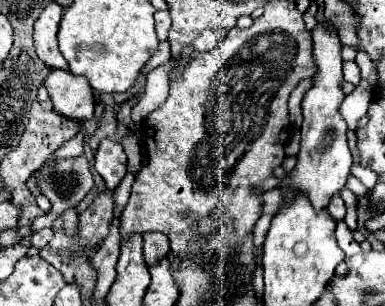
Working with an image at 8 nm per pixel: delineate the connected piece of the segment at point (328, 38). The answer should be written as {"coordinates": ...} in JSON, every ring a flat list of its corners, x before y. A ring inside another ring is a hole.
{"coordinates":[[322,20,322,24,316,24,312,30,314,40,314,60,318,66,318,72,314,76,314,86,306,92,302,102,302,142,300,152,296,156,296,166,290,174,280,178,278,188,284,190,284,202,292,200,292,196,304,194,312,202,314,210,320,212,330,204,330,198,340,194,340,190,346,184,346,178,350,174,352,166,352,154,346,140,346,122,340,116,338,108,344,100,344,92,340,90,342,82,342,56,340,56,340,38,336,28]]}

